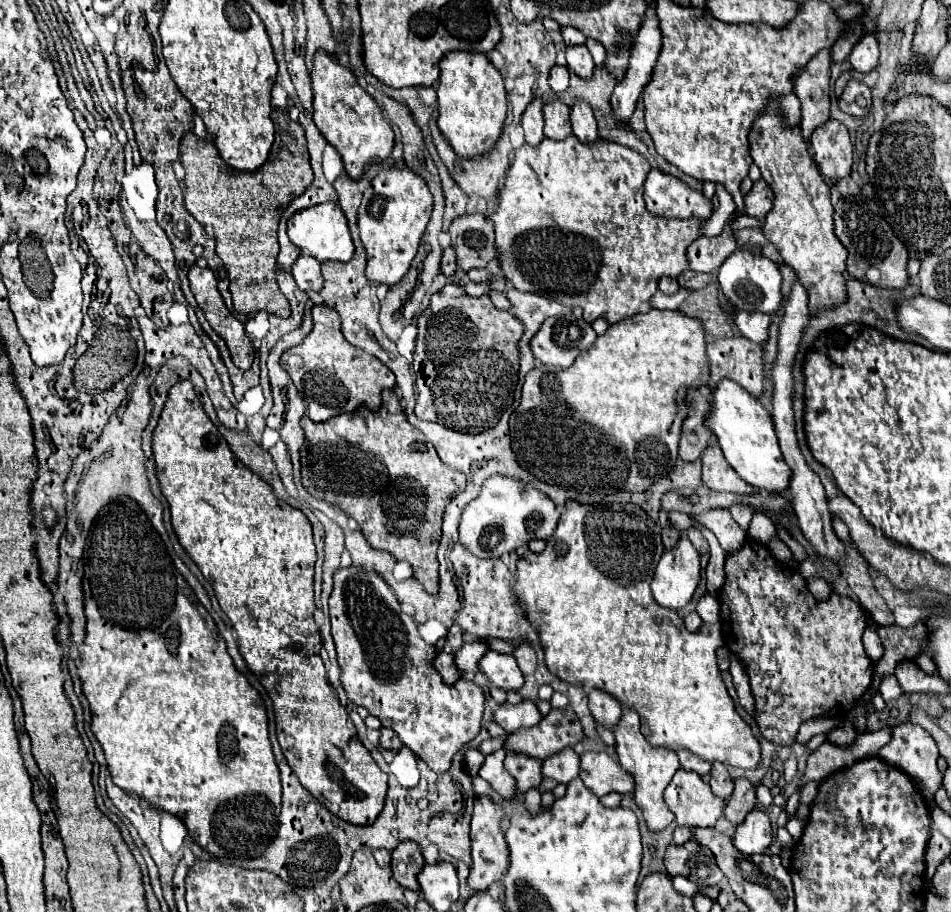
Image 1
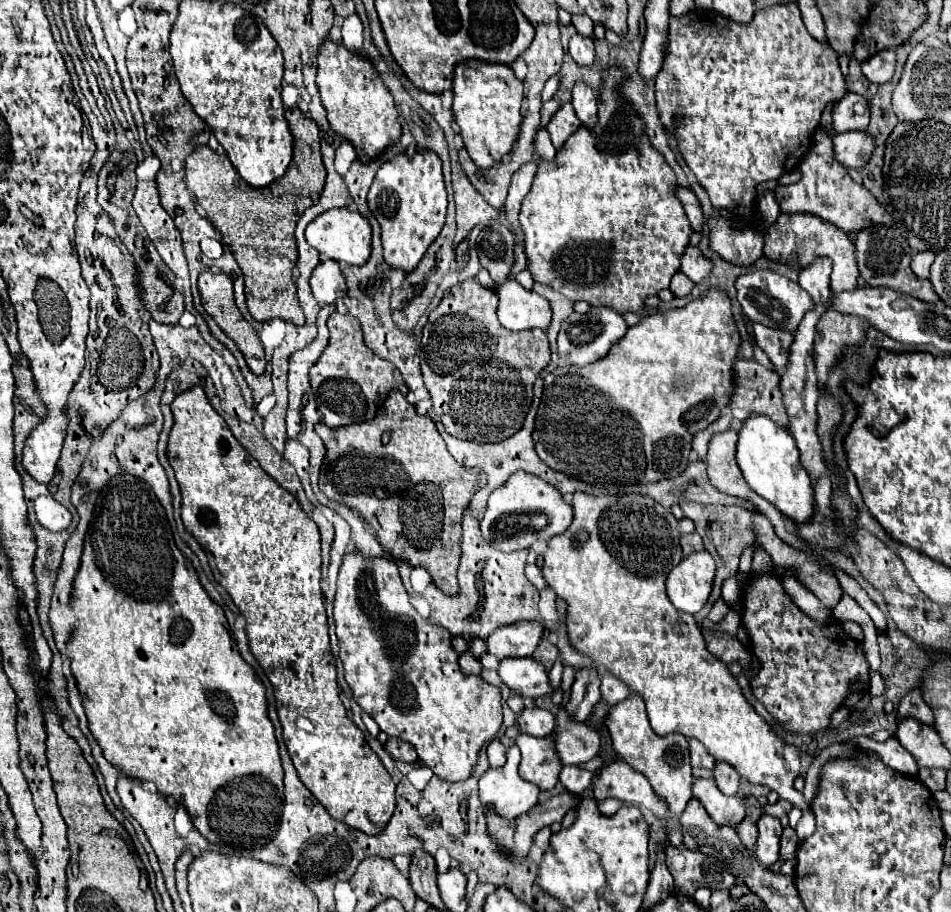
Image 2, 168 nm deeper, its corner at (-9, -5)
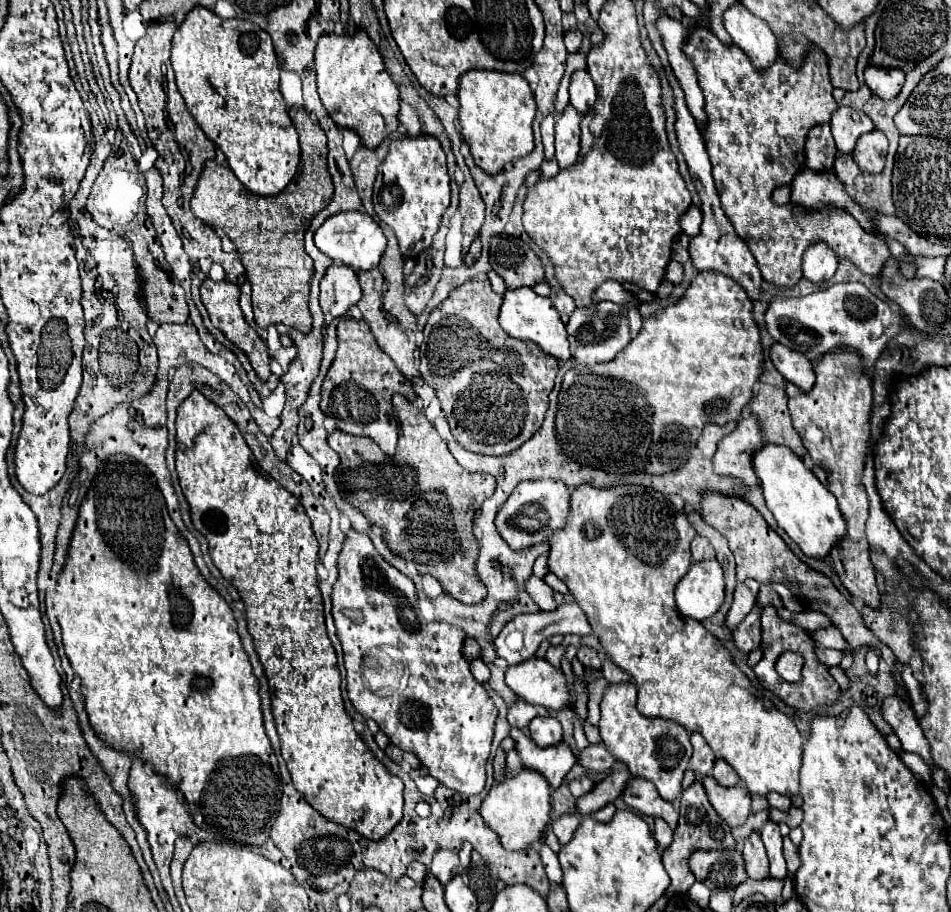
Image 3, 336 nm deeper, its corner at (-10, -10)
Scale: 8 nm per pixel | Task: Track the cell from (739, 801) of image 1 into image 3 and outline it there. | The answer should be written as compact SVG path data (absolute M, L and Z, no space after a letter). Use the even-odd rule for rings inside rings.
M753 832L749 838L745 838L741 844L741 850L743 850L749 878L753 878L753 880L769 878L769 860L763 850L763 842L761 842L759 834Z

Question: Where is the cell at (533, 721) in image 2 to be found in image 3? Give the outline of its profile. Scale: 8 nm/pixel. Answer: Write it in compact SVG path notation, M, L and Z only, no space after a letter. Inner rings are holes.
M535 716L529 730L537 746L555 746L563 742L563 728L555 716Z

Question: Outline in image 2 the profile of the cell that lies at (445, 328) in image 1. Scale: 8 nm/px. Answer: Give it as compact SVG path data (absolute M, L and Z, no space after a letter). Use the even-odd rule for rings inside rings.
M468 279L452 287L450 293L444 295L440 305L430 313L420 343L422 375L434 401L436 417L444 425L446 433L476 443L494 443L498 439L506 439L522 427L522 421L532 403L532 385L536 381L536 375L550 361L546 333L542 329L510 331L502 327L496 315L496 307L496 291L482 287L476 279Z

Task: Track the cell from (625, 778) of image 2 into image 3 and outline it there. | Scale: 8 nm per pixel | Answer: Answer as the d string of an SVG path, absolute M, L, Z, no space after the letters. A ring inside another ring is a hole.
M633 778L627 790L621 794L621 798L629 808L647 816L661 816L671 828L677 826L677 820L679 820L677 808L673 806L673 802L663 800L657 788L649 780Z

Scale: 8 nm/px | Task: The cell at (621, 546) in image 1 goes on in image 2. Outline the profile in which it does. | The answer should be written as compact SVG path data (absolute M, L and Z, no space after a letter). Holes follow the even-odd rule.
M574 493L572 505L574 521L562 535L548 541L542 565L544 581L556 597L566 601L570 645L588 657L594 667L606 669L644 699L656 735L682 733L688 739L698 739L714 759L728 761L750 783L768 785L782 799L806 811L806 799L794 789L794 779L800 773L798 749L786 745L772 733L770 725L750 707L728 667L708 653L694 617L674 609L666 595L664 581L674 565L682 561L678 539L682 533L694 533L694 521L686 517L680 521L674 519L668 509L644 495L590 497L586 493Z

